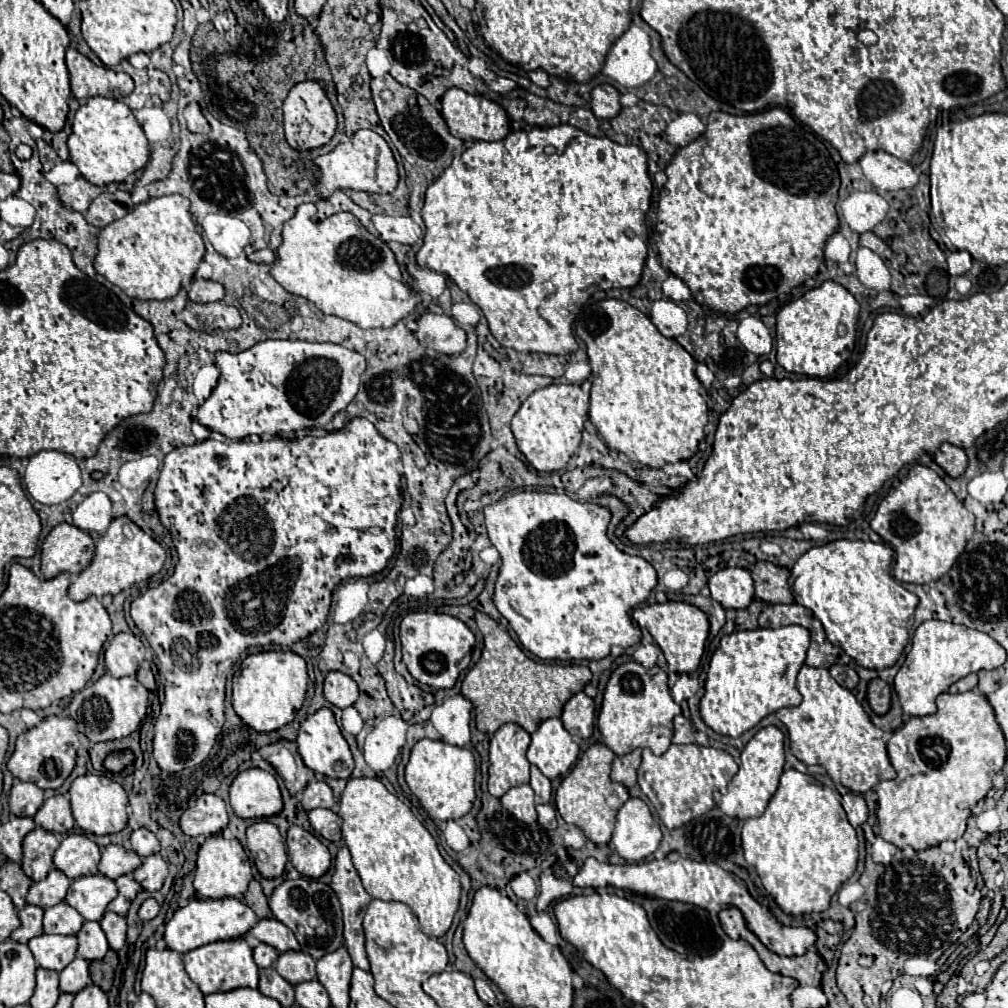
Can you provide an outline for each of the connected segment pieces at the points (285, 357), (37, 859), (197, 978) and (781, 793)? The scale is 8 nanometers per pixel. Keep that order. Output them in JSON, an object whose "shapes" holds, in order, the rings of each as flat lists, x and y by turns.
{"shapes":[[[268,339,242,353,216,353,222,373,212,395,198,407,198,421,224,437,270,435,330,421,358,393,366,359,336,343]],[[36,827,34,831,30,831,30,835,26,835,26,839,22,841,24,847,22,869,32,881,40,881,48,875,58,845,60,845,60,837,42,827]],[[244,937,202,945,194,951,184,953,182,961,184,961,186,973,200,987,204,995,218,993,218,991,230,991,236,987,258,987,258,965,254,963,252,947,248,945]],[[788,769,780,777,778,791,772,795,764,815,758,819,746,819,742,825,742,849,746,861,756,869,764,889,774,897,780,909,788,915,824,911,830,905,838,887,852,877,858,861,858,837,848,823,846,813,834,789,822,785,808,773]]]}

